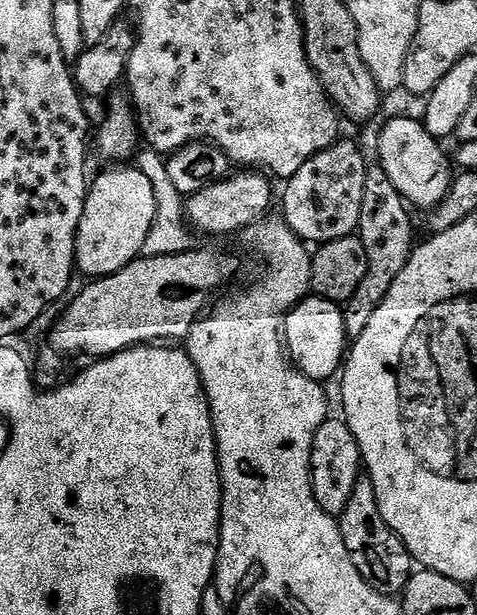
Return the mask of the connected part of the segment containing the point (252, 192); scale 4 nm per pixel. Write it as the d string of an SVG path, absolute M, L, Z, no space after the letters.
M238 169L229 177L208 185L208 189L200 189L200 193L189 196L184 203L184 219L195 232L202 235L234 235L245 232L246 228L254 226L267 214L270 207L270 198L274 191L270 188L271 180L257 169Z

